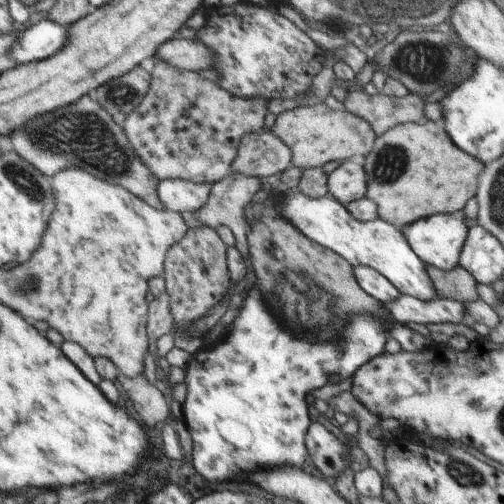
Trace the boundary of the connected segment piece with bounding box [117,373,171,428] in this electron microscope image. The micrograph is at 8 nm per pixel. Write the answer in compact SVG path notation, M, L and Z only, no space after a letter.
M144 373L133 379L120 374L117 379L132 400L132 408L138 418L142 418L142 424L154 428L154 426L162 424L168 416L171 416L168 402L162 396L163 392L160 392L160 388L156 390L154 385L149 384Z

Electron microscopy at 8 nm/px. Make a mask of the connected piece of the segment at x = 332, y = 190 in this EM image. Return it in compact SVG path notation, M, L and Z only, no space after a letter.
M346 161L327 175L330 196L346 206L367 193L366 173L363 166Z

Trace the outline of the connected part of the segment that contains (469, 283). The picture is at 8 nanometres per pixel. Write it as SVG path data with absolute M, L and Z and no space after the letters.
M458 265L451 271L443 271L427 266L430 280L441 299L450 299L461 303L469 303L479 299L478 283L469 272Z

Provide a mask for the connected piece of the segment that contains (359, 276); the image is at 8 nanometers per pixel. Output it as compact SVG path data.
M358 265L353 268L354 280L370 296L373 296L381 303L395 301L402 294L401 292L376 269L366 265Z

